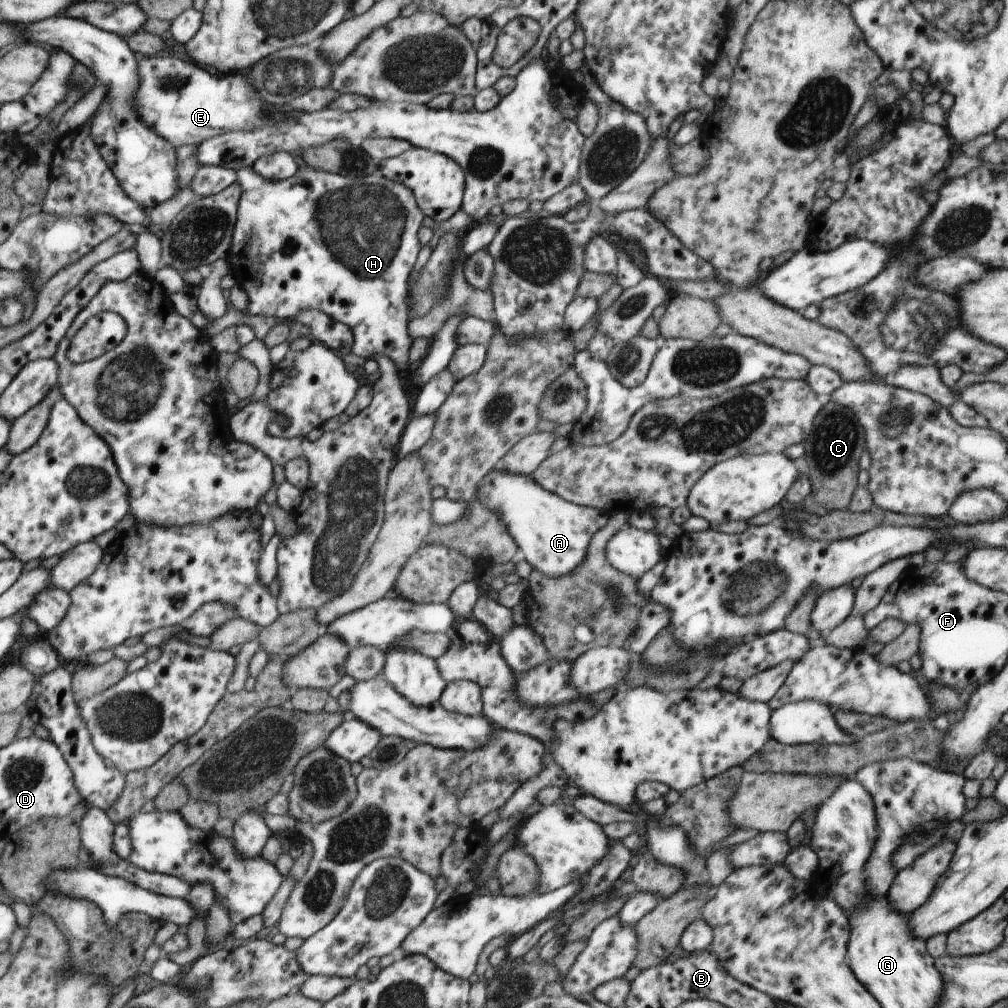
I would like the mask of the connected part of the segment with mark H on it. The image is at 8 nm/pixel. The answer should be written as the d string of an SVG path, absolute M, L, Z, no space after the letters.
M302 163L294 176L278 182L264 180L252 167L240 168L236 174L242 195L225 260L229 274L237 283L236 291L248 297L248 308L242 312L285 320L298 316L302 310L325 312L351 328L354 337L351 354L355 361L364 362L370 356L388 356L400 376L405 378L412 368L409 354L413 343L408 334L411 319L406 305L408 278L423 247L417 232L425 217L410 188L384 178L380 171L349 177L315 170Z

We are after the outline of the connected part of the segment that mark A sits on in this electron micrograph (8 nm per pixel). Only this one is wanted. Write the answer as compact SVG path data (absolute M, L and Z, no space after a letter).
M498 467L480 480L475 499L498 514L498 520L508 528L510 538L517 544L519 556L548 578L574 572L584 562L590 539L610 517L610 513L578 506L544 490L532 476L504 474Z

